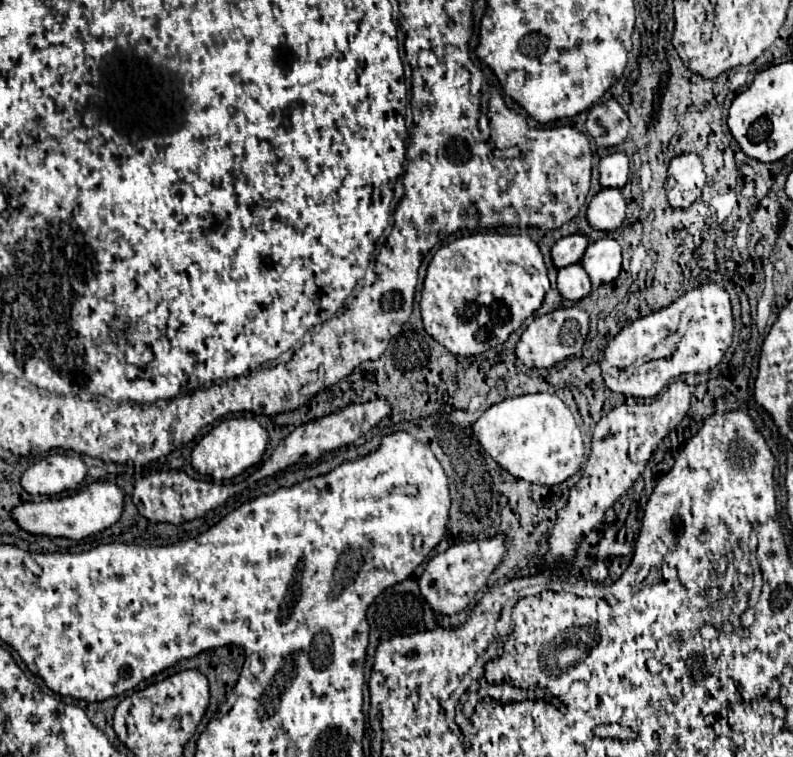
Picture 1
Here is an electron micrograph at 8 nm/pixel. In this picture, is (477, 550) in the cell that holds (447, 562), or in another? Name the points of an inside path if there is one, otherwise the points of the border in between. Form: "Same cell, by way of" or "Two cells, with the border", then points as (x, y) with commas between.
Same cell, by way of (462, 550)

